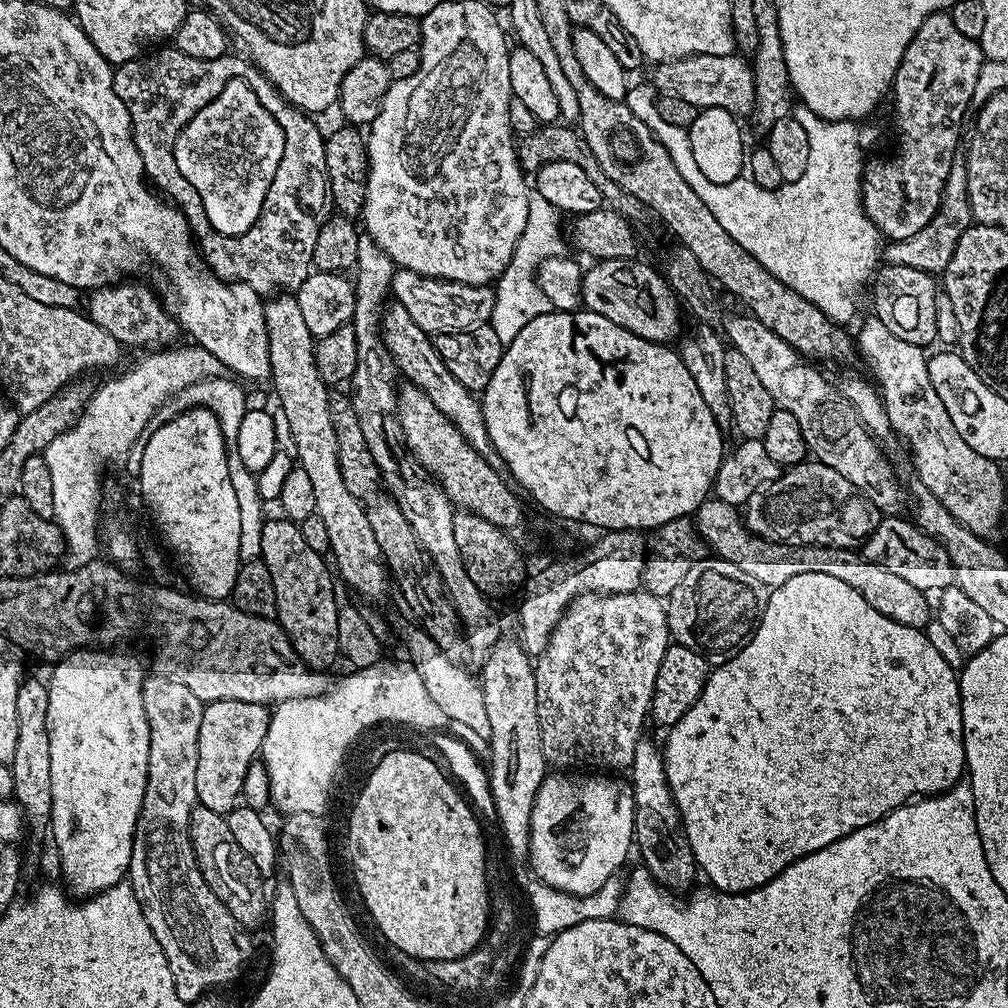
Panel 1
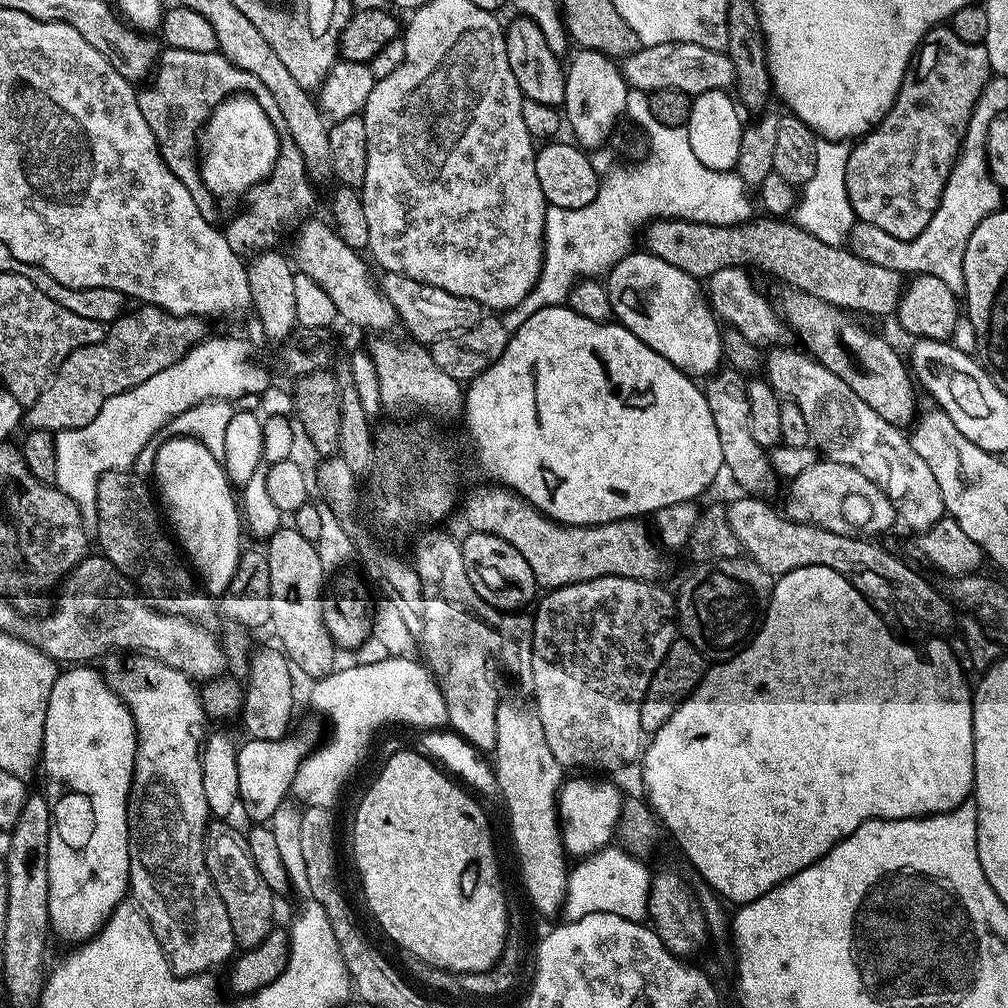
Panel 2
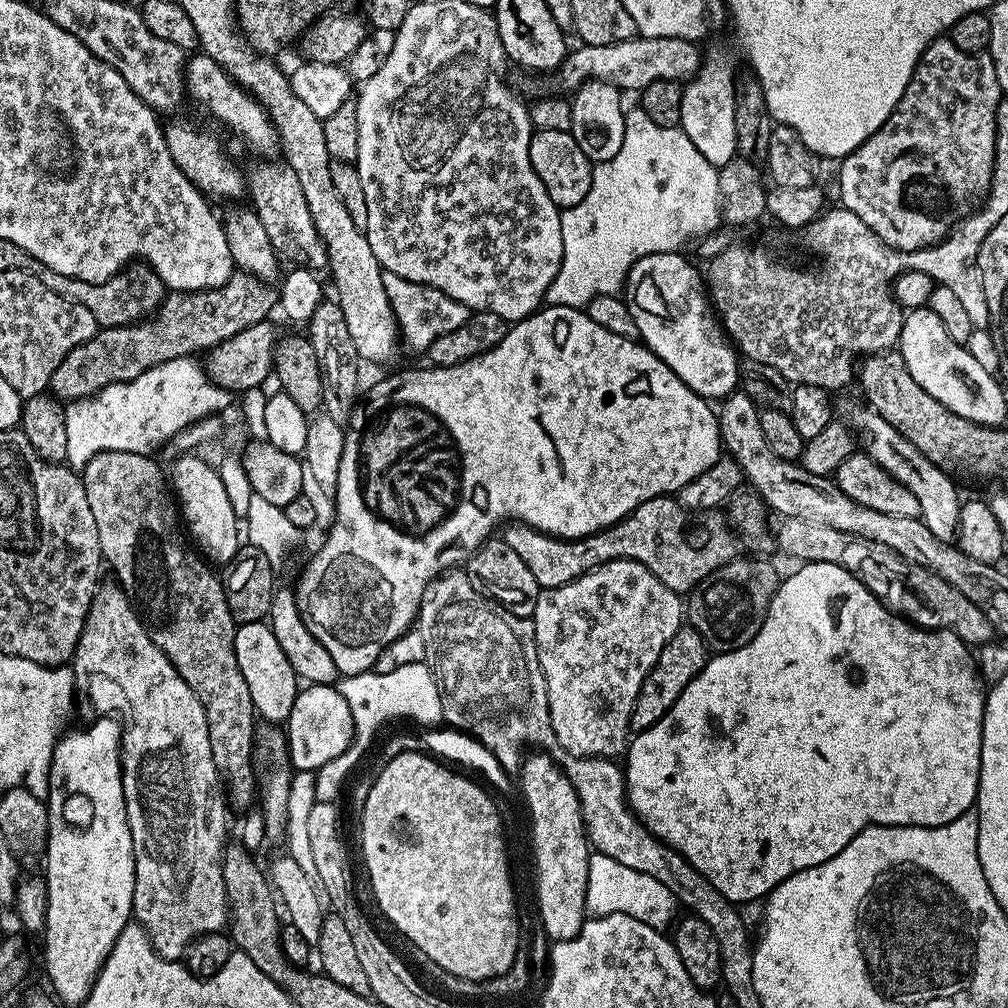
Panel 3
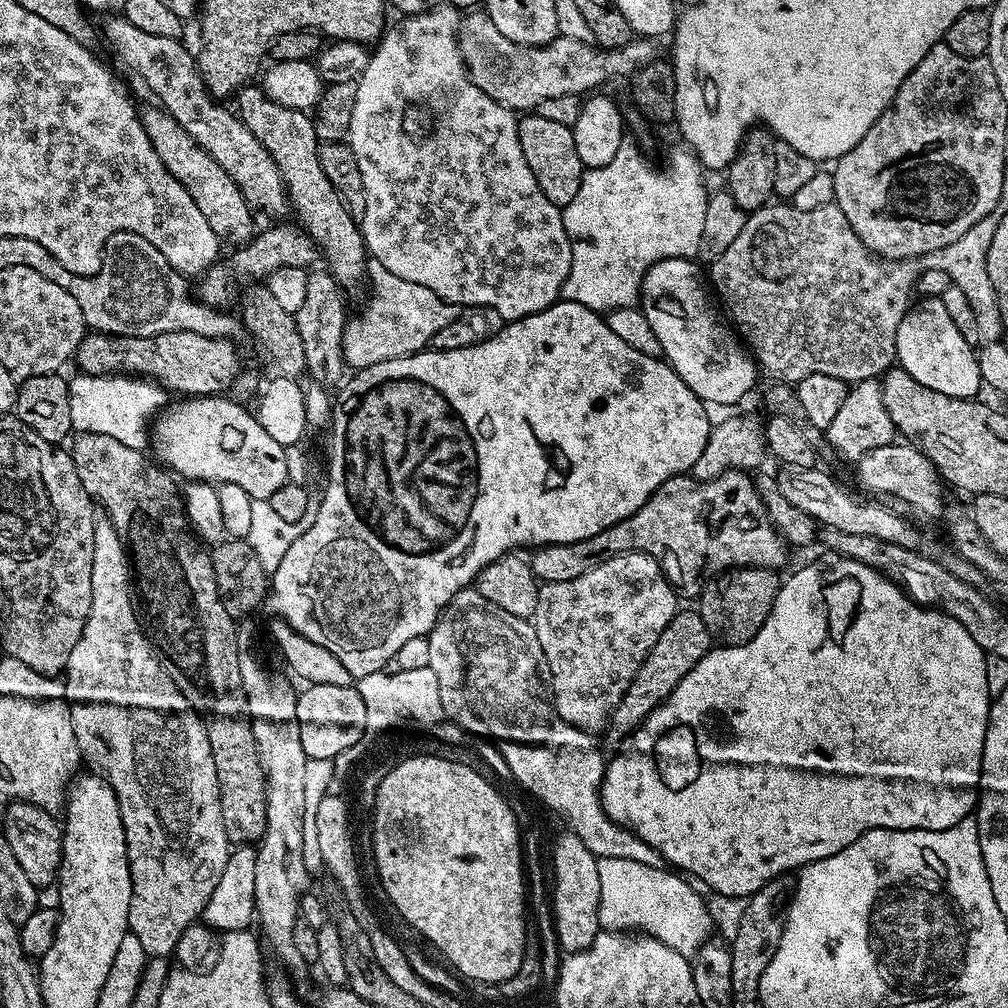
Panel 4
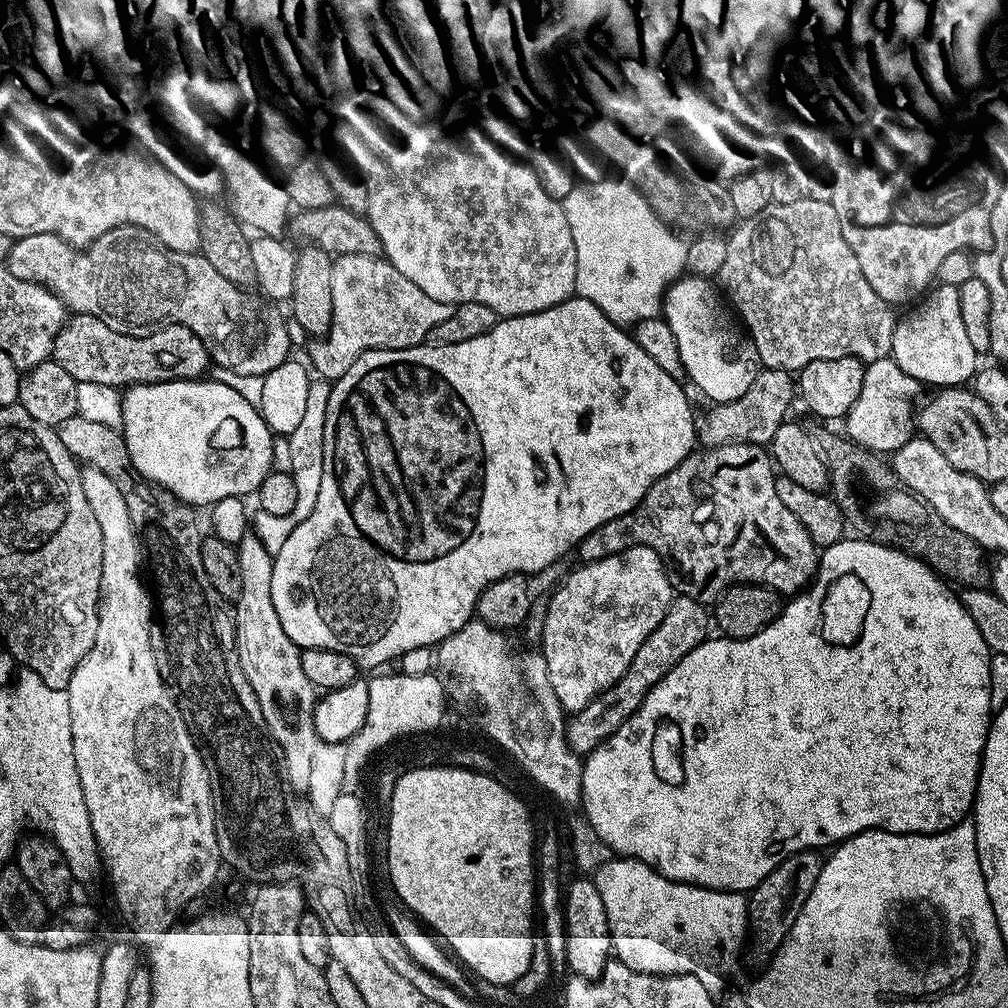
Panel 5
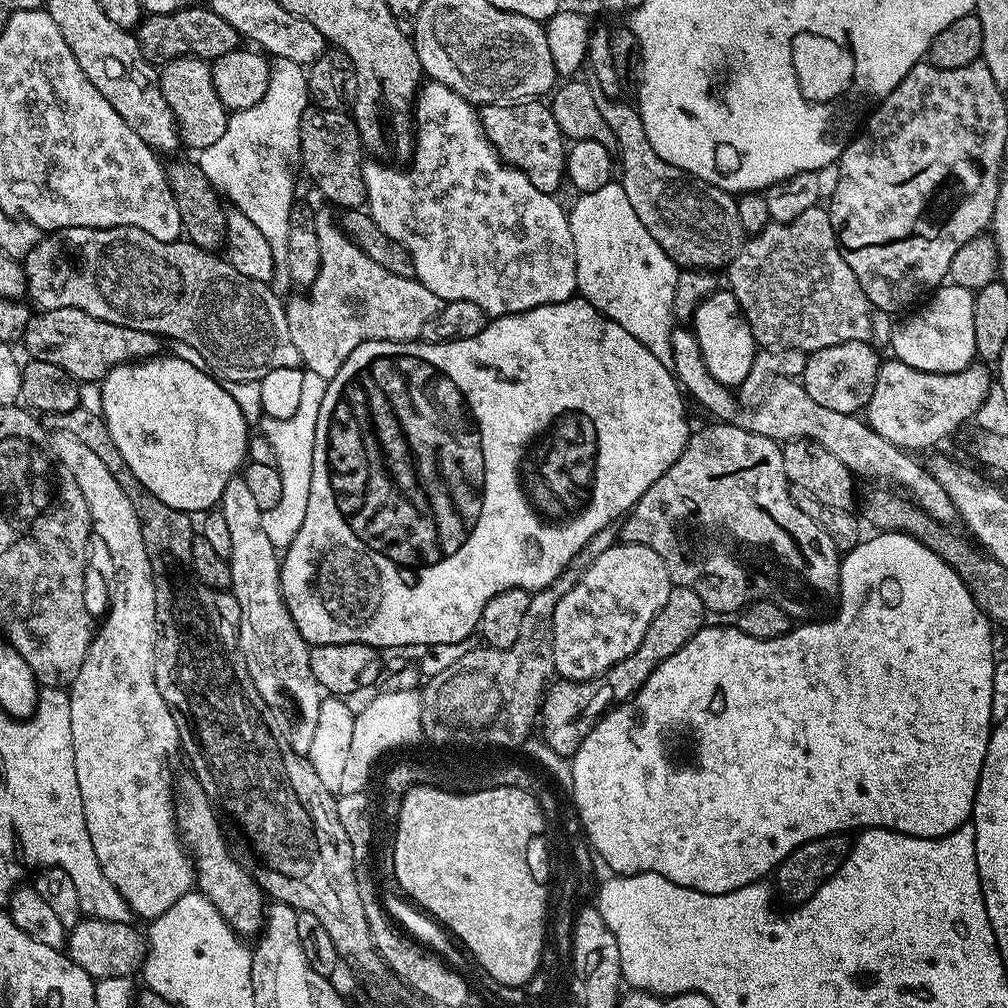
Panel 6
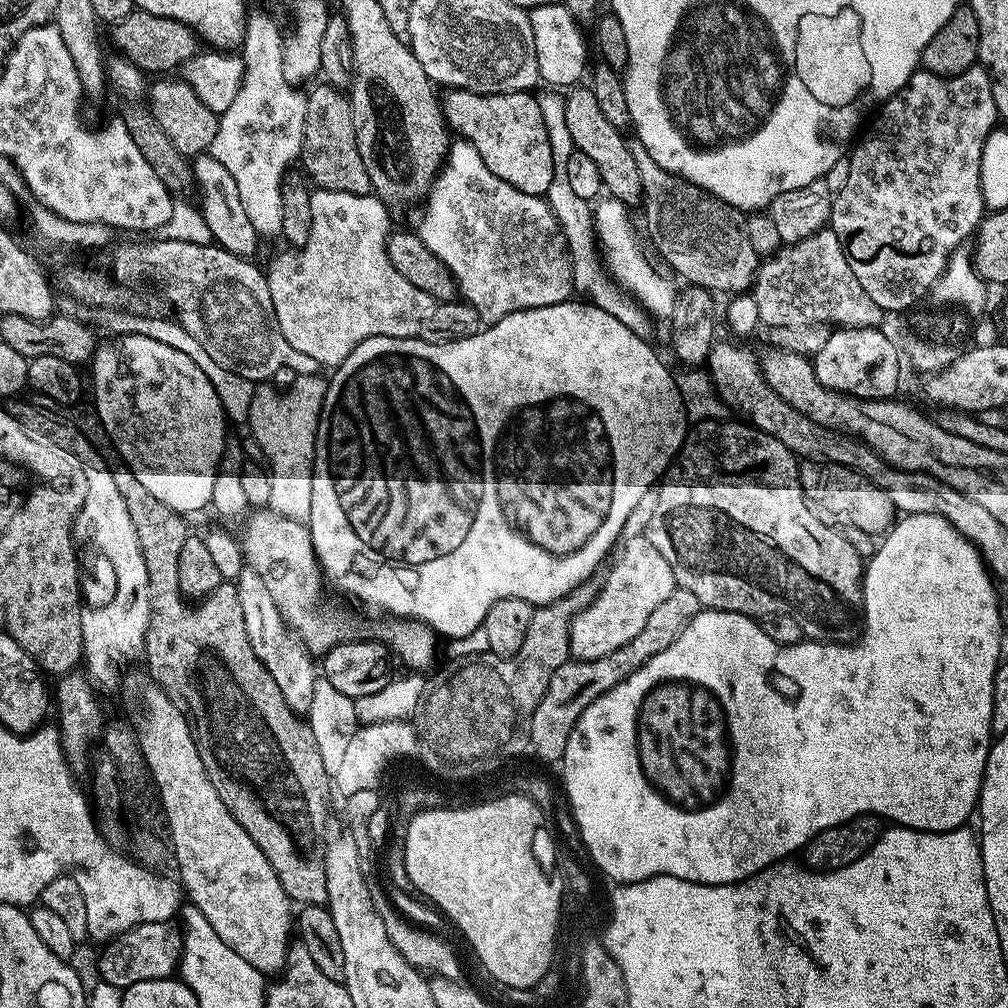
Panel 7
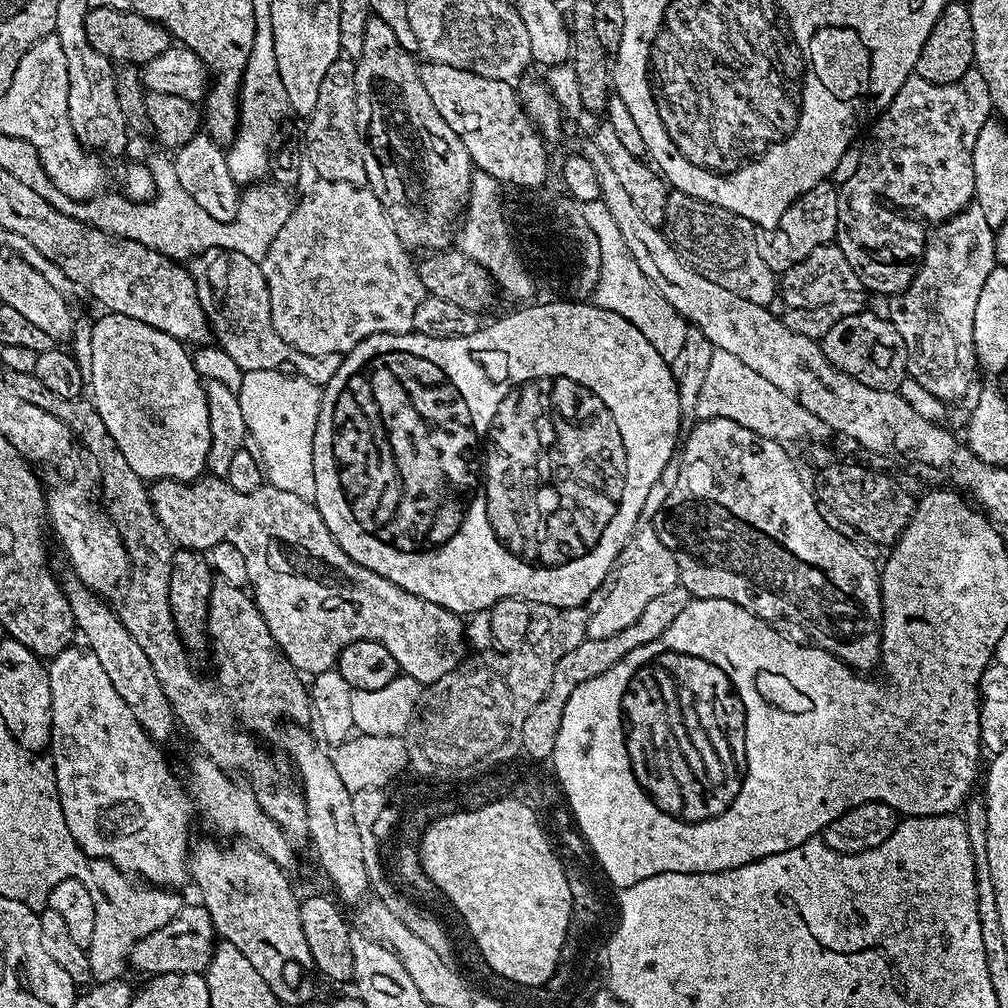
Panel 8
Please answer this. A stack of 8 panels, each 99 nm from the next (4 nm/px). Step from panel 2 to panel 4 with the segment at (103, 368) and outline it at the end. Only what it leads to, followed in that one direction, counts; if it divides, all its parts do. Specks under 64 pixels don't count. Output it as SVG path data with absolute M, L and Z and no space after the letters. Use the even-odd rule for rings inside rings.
M276 222L273 228L268 228L264 233L261 231L247 246L241 247L233 256L225 255L223 259L212 265L211 269L199 277L200 292L198 288L198 299L203 304L213 306L224 306L232 296L232 284L239 280L260 282L267 277L269 272L279 268L303 268L311 269L312 264L318 260L318 247L312 237L299 226L291 228L288 224Z

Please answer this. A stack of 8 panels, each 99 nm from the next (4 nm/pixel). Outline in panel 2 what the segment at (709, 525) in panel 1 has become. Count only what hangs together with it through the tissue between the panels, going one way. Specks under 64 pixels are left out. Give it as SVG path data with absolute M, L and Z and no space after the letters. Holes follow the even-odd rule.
M752 494L741 495L741 500L736 500L727 505L728 524L737 539L740 540L740 547L762 570L766 570L774 578L784 576L787 572L798 570L802 566L830 566L830 570L838 570L842 578L846 578L859 592L876 600L897 600L900 603L900 612L908 620L921 624L924 628L933 628L933 633L944 634L944 631L952 624L953 605L939 587L936 588L928 580L923 580L914 569L908 564L903 564L892 552L879 548L879 543L868 538L859 536L843 536L834 534L830 530L820 527L818 524L799 524L789 520L787 516L776 512L764 501L764 498L757 498Z

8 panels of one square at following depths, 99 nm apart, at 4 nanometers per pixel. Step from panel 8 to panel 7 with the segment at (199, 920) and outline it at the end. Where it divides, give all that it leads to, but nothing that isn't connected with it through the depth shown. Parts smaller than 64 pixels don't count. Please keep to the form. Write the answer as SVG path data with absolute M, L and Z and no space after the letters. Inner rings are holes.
M166 920L140 924L124 935L107 941L100 956L99 979L121 990L134 986L134 982L169 979L177 971L186 943L183 931L174 925Z

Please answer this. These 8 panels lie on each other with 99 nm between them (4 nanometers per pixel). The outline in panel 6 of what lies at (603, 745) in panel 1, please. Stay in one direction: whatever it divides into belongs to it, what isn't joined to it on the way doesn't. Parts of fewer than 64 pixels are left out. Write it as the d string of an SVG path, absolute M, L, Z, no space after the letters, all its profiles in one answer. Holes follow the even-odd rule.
M618 542L610 546L610 550L602 550L602 554L594 558L594 566L590 566L590 570L586 570L579 582L564 595L562 602L554 606L552 649L555 675L566 680L593 680L622 662L622 658L634 654L638 650L638 642L646 638L650 622L654 622L658 610L666 606L673 587L666 562L662 562L650 546Z

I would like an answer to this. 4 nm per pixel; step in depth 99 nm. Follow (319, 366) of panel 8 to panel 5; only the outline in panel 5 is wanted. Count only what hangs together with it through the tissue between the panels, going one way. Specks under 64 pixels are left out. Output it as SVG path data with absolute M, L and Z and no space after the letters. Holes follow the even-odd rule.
M125 226L122 228L115 228L114 230L110 230L106 234L102 234L94 243L88 245L87 248L74 248L71 244L65 242L62 238L58 238L54 234L30 234L29 236L22 236L16 239L13 239L12 248L8 252L8 258L6 261L8 265L8 269L10 270L10 274L14 274L14 278L22 278L23 280L32 280L35 284L41 284L42 287L48 288L50 291L56 295L61 302L64 303L65 309L71 310L73 313L81 312L82 314L90 314L94 318L102 318L102 322L106 322L106 326L110 326L110 330L118 330L122 334L130 334L131 336L143 336L145 332L150 332L158 328L165 328L168 324L181 324L182 326L186 326L186 330L190 330L194 333L197 338L202 342L202 346L206 346L206 350L208 351L208 359L211 361L216 368L224 368L226 371L230 372L232 376L250 376L250 375L258 375L264 377L268 372L274 370L276 366L281 366L283 362L289 359L290 353L288 352L292 348L292 336L288 333L288 324L289 321L286 319L284 321L284 316L279 312L277 305L275 303L269 302L267 299L261 298L259 295L256 296L248 296L244 297L246 294L245 289L243 287L236 286L232 282L230 282L227 278L222 278L220 274L218 274L217 270L214 270L213 266L210 266L209 262L207 262L206 258L200 255L199 251L194 252L171 252L169 248L166 247L165 244L160 244L151 236L148 232L142 231L140 228L134 228L131 226Z

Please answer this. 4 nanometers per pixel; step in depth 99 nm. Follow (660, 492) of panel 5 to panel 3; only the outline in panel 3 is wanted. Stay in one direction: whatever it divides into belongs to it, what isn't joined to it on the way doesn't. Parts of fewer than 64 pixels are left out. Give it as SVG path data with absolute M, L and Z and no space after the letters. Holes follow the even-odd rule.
M655 496L642 502L642 506L635 508L629 516L623 516L617 524L612 524L600 532L583 536L577 540L562 540L559 536L548 536L545 532L531 528L529 524L519 522L505 523L502 528L502 538L506 542L506 546L510 546L518 553L518 558L522 558L522 562L526 562L530 574L534 574L534 582L538 582L538 586L542 590L566 586L566 582L574 582L582 574L593 572L606 562L633 560L646 566L646 570L650 570L650 574L658 577L670 590L674 590L678 594L687 594L697 588L711 572L718 570L723 564L729 564L731 560L737 559L737 533L729 527L723 515L714 515L718 514L705 515L703 517L705 520L700 520L697 524L684 524L686 511L676 498Z

